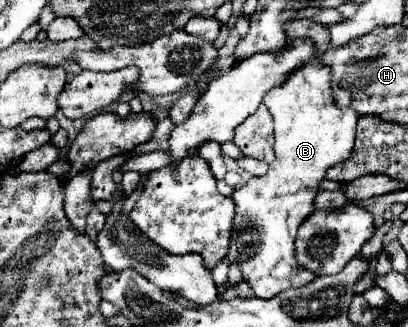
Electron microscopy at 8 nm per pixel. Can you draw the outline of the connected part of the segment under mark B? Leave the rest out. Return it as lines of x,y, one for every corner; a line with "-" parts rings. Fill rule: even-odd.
294,20
294,22
286,22
284,28
286,28
286,46
282,50
288,50
290,42
294,42
298,38
306,38
306,40
312,40
316,54
304,66
292,70
280,86
274,86
272,90
266,92
264,104
270,110
270,114
274,116
276,160
270,164
266,176
252,178
250,184
236,188
232,194
232,200
236,202
236,218
234,218
232,242
230,242
228,256
232,262
236,262
236,258
238,258
238,262
242,264
242,278
246,282
250,282
250,286
254,288
254,294
258,298
272,298
288,288
300,288
308,280
312,280
312,278
296,278
296,274
302,272
294,258
296,232
298,232
298,226
302,224
302,220
314,212
312,202
314,202
314,196
318,194
318,182
324,178
326,170
332,168
334,164
344,162
350,156
352,146
354,146
356,120
358,120
356,110
338,108
334,102
334,94
332,94
332,86
330,86
330,68
322,64
322,56
330,46
328,26
312,22
312,20
-
254,202
258,202
258,204
264,202
264,206
262,208
238,208
238,206
250,206

